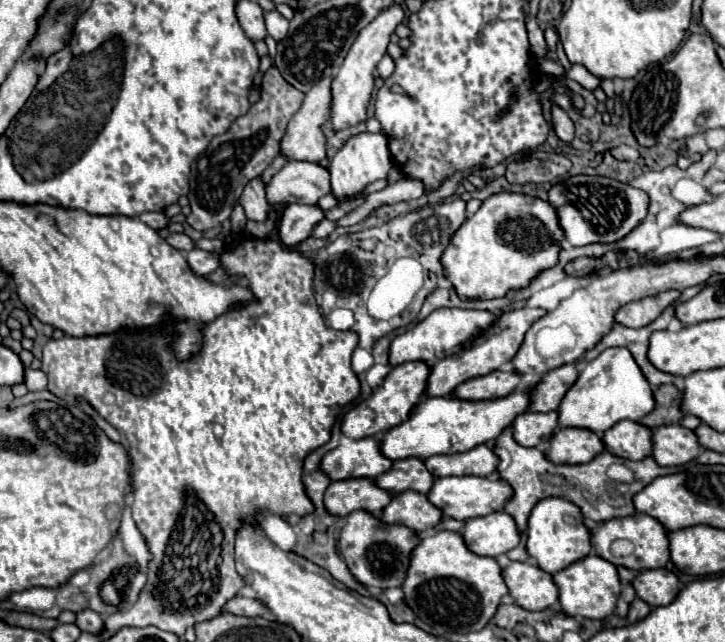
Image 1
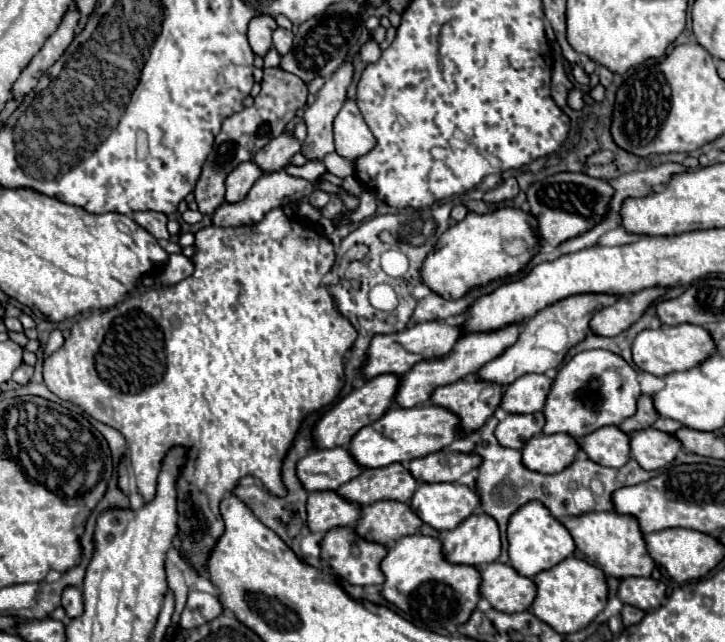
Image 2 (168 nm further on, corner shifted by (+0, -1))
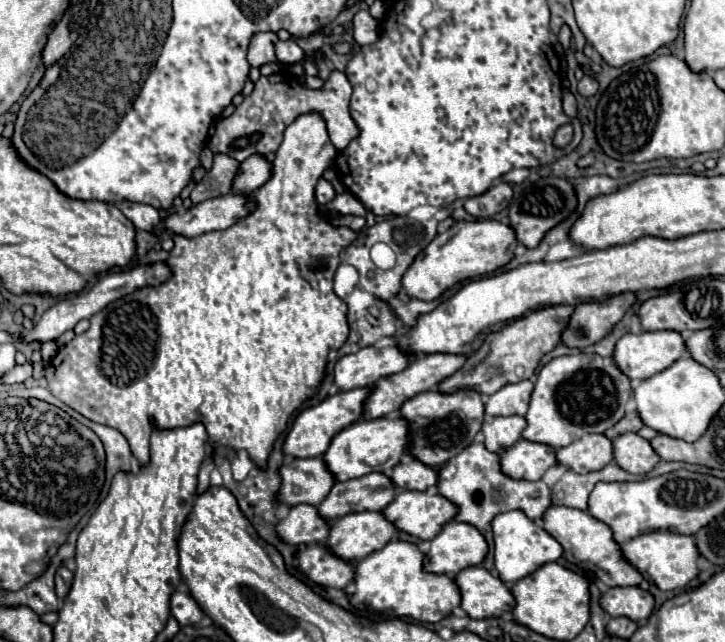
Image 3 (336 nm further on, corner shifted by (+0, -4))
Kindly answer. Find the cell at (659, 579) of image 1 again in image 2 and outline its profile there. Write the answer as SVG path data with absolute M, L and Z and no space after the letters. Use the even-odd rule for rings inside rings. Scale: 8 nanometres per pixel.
M627 577L619 583L617 597L621 599L621 603L649 611L657 609L663 603L665 585L651 577Z

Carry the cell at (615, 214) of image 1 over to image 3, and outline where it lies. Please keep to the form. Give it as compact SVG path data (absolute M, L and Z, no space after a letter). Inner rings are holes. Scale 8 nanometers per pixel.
M557 176L539 178L533 184L529 184L517 200L511 202L511 206L509 206L509 224L515 228L517 238L521 240L523 246L537 248L541 244L543 236L553 226L567 220L575 210L577 210L577 192L575 192L575 186L569 178L557 178Z

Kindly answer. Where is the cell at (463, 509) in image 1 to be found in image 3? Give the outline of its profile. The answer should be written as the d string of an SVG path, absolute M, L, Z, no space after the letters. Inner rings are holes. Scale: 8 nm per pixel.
M401 490L397 500L393 500L393 504L383 510L387 520L391 520L399 530L421 540L435 538L441 528L457 516L457 512L457 504L445 496L417 490Z

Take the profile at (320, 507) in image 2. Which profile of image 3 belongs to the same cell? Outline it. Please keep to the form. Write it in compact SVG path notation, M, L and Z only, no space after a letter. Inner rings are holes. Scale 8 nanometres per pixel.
M297 504L297 506L291 508L291 512L287 514L287 518L283 518L277 524L277 532L279 532L279 536L285 542L289 542L293 546L311 544L311 542L323 544L329 538L331 524L333 522L325 520L317 512L317 506Z

